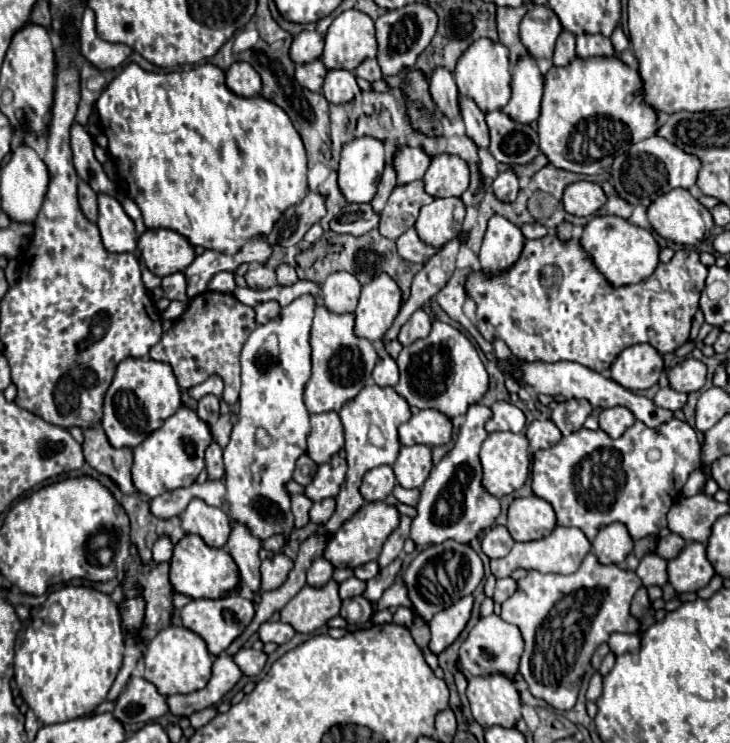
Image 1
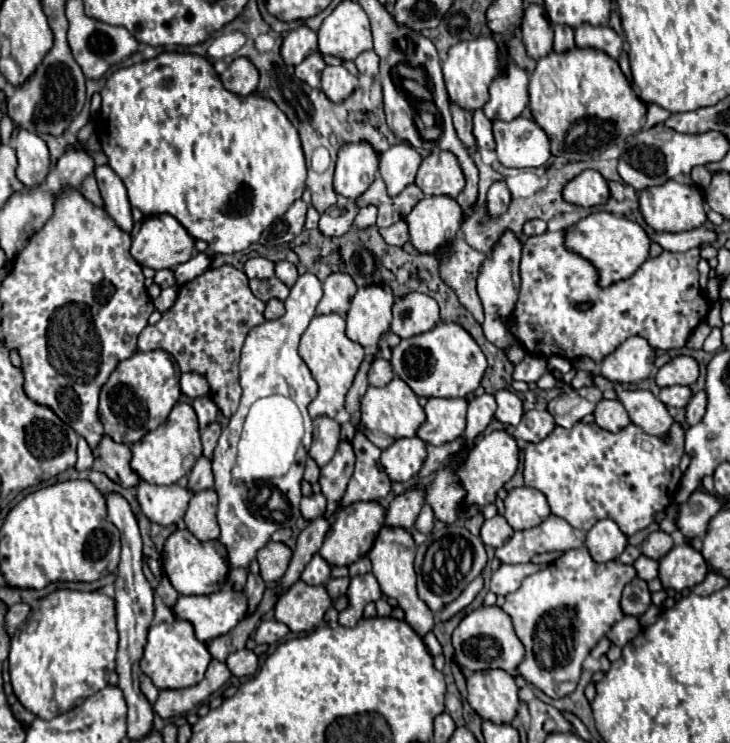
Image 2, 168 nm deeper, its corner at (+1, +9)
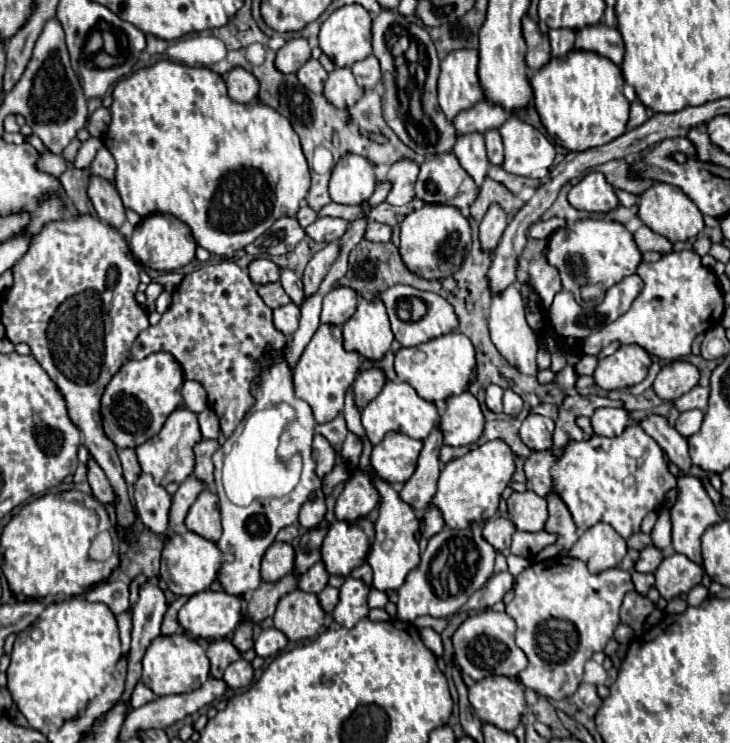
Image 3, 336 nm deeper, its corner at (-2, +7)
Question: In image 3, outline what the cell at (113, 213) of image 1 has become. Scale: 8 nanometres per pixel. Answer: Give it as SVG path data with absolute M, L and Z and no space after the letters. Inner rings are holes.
M99 149L93 163L89 165L91 175L99 175L111 183L115 183L115 159L107 149Z

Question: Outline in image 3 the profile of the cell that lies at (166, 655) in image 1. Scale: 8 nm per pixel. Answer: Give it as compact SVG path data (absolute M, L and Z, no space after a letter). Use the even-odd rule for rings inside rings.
M159 635L151 641L143 657L143 677L141 681L155 693L155 695L171 695L171 693L189 693L201 687L209 677L209 659L205 649L185 635Z

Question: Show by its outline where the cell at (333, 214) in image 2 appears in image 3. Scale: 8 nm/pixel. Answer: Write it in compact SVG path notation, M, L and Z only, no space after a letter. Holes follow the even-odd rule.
M319 217L313 225L305 229L305 233L317 241L317 243L333 243L335 239L341 239L349 221L335 219L335 217Z

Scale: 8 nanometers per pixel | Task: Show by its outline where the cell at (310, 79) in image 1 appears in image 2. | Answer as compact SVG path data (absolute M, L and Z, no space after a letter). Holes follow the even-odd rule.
M312 53L308 55L300 65L296 65L296 77L304 83L308 83L310 87L320 87L320 73L326 67L324 59L320 53Z

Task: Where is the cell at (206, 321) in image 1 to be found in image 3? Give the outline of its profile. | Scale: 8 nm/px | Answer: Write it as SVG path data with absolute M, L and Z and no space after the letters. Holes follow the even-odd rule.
M225 261L203 265L199 271L185 275L161 321L137 335L131 359L143 359L157 351L171 353L181 365L185 379L193 379L205 387L209 407L219 415L221 431L229 437L253 405L249 385L259 371L257 359L263 347L271 343L281 349L285 339L287 337L275 329L271 309L257 295L249 273L233 261Z

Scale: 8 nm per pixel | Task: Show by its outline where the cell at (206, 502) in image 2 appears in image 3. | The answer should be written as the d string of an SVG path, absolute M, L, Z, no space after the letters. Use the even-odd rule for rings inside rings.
M209 489L201 491L197 501L191 505L185 525L189 531L217 541L221 537L221 521L219 521L219 505L217 505L217 495L213 495Z

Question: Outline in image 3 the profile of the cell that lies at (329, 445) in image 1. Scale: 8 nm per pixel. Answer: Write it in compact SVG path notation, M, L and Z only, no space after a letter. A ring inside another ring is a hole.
M315 435L313 439L313 459L317 463L317 477L323 477L327 475L333 467L335 467L335 461L337 461L337 455L335 455L335 449L331 447L331 443L327 443L327 439L323 439L323 435Z

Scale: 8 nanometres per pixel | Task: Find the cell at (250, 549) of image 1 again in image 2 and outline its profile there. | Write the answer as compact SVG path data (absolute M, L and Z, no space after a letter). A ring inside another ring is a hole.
M250 573L250 575L248 575L248 583L246 583L246 587L244 587L244 595L246 595L246 599L248 599L248 615L252 615L252 613L258 609L264 591L266 591L266 583L262 581L262 577Z

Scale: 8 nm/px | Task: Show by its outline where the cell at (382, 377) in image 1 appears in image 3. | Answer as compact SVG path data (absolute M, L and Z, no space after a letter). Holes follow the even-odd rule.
M379 367L361 371L353 387L355 387L355 397L357 397L357 407L365 407L385 387L385 373Z

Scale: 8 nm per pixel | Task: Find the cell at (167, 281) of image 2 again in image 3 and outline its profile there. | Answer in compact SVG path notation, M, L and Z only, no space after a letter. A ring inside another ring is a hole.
M151 281L151 283L147 285L147 291L145 291L145 295L147 295L147 303L143 305L147 311L153 311L153 309L155 309L155 299L161 295L161 291L163 291L163 285L161 285L161 283Z

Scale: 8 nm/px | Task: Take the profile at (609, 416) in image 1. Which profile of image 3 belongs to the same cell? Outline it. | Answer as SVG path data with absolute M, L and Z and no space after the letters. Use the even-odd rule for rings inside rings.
M601 407L591 417L595 435L605 435L605 437L621 435L623 429L629 425L629 421L631 421L629 411L623 407Z

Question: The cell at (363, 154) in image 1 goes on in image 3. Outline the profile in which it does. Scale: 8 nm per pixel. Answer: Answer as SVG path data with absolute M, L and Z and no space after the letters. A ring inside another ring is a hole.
M347 153L337 161L331 173L329 195L335 203L357 205L371 197L375 185L375 165L367 157Z

